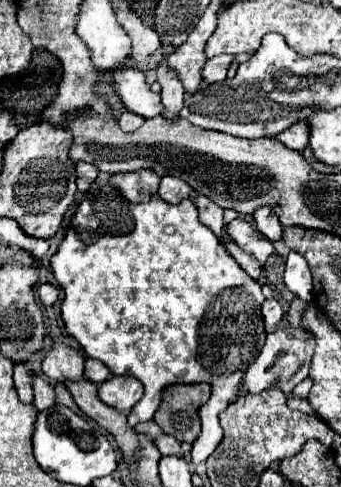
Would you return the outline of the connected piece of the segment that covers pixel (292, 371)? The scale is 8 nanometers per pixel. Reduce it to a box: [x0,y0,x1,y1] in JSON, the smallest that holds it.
[244,327,314,393]

